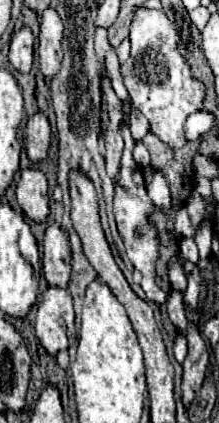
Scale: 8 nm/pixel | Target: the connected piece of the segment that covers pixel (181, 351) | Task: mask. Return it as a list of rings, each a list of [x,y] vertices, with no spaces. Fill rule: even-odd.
[[[177,333],[175,341],[173,341],[173,353],[175,353],[175,359],[181,363],[183,357],[187,355],[187,339],[185,339],[185,335]]]

